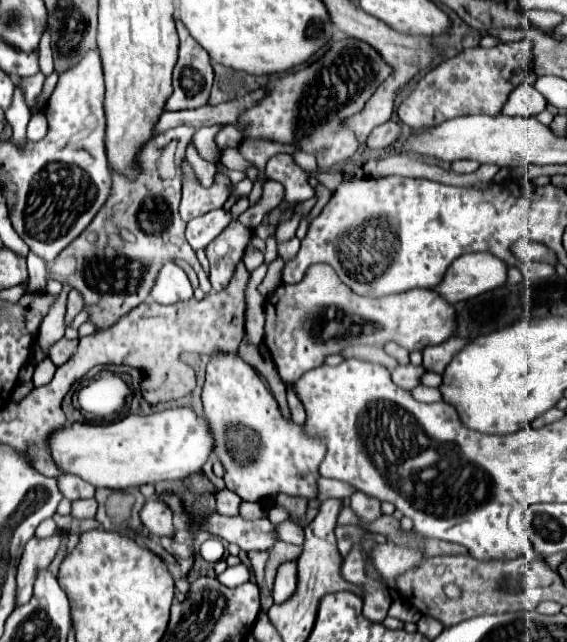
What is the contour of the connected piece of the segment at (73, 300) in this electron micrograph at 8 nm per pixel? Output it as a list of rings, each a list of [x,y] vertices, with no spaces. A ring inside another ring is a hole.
[[[75,289],[69,291],[69,303],[67,303],[67,315],[65,315],[65,323],[71,323],[71,319],[83,311],[83,297],[81,293],[77,293]]]

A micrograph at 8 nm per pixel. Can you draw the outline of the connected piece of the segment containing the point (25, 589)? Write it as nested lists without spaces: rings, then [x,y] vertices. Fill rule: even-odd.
[[[55,533],[45,539],[33,537],[27,541],[17,569],[17,605],[23,605],[31,599],[35,573],[39,573],[39,569],[49,567],[61,543],[63,543],[61,533]]]

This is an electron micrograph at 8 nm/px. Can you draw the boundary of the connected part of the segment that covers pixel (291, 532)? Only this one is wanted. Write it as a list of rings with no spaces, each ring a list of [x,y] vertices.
[[[281,521],[275,523],[275,533],[279,539],[283,539],[285,543],[293,543],[293,545],[301,545],[303,543],[303,531],[299,525],[291,523],[291,521]]]

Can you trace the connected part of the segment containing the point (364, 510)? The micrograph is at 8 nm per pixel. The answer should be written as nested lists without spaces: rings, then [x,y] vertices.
[[[355,493],[351,497],[351,509],[361,521],[375,521],[375,517],[381,517],[381,501],[375,497],[369,497],[365,493]]]

